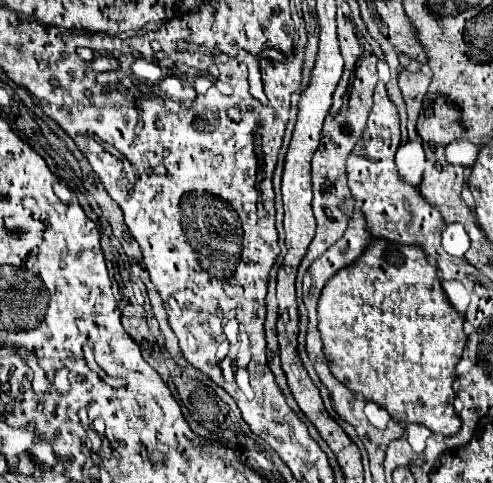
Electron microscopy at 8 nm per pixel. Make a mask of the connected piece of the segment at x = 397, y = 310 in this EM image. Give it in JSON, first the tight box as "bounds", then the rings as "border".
{"bounds":[317,239,467,437],"border":[[[381,239],[371,241],[357,261],[339,269],[325,283],[317,313],[327,363],[345,387],[387,409],[401,425],[419,423],[445,437],[461,429],[461,419],[453,409],[455,391],[451,385],[457,379],[455,365],[467,343],[467,335],[463,333],[465,319],[451,307],[435,267],[429,265],[427,255],[417,245],[399,245]]]}

